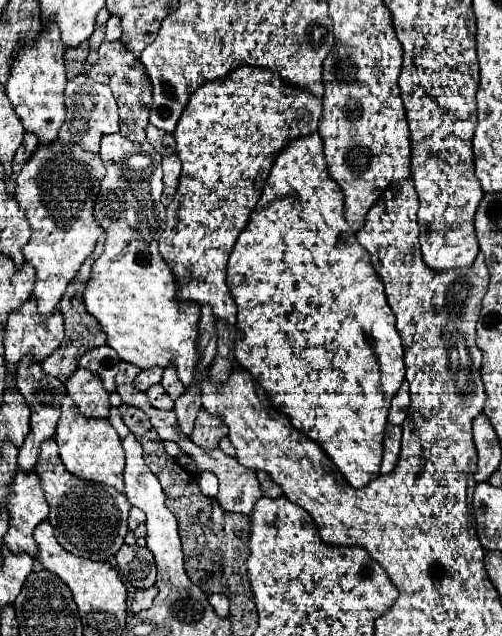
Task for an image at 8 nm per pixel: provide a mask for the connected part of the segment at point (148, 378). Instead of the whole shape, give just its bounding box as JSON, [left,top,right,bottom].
[133,367,163,391]

